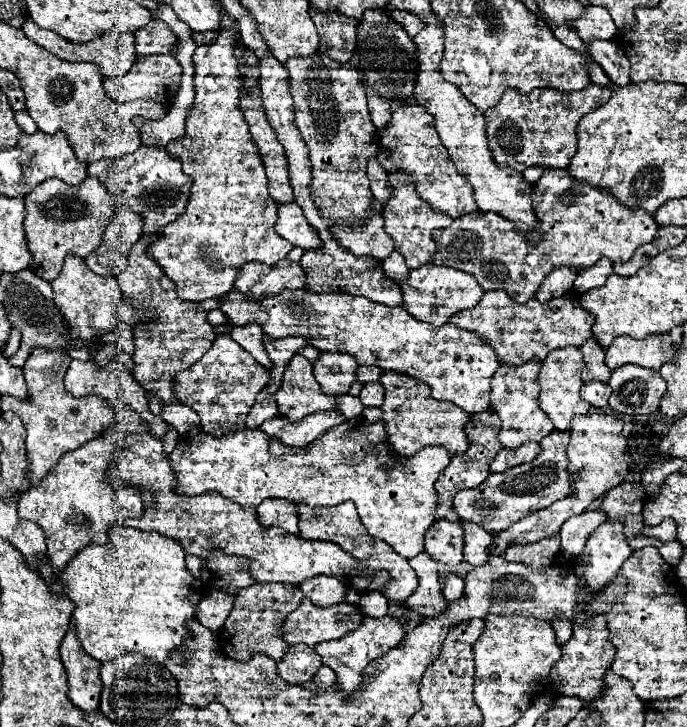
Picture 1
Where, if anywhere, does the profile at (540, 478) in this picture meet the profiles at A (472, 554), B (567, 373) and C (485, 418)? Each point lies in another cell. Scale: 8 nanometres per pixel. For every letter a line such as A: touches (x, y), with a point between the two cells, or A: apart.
A: touches (479, 526)
B: touches (561, 429)
C: touches (467, 488)

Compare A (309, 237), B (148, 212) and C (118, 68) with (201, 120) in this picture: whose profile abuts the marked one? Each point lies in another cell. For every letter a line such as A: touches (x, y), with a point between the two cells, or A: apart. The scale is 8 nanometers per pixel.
A: touches (278, 233)
B: touches (189, 189)
C: apart

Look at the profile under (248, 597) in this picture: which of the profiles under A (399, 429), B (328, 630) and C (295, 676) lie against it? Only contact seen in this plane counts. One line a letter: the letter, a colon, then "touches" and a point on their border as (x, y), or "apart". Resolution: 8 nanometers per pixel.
A: apart
B: touches (285, 619)
C: touches (284, 653)

